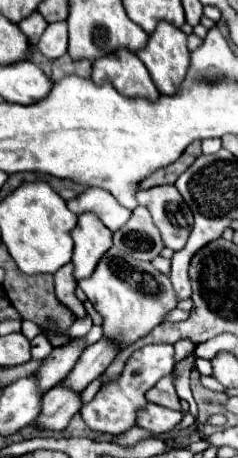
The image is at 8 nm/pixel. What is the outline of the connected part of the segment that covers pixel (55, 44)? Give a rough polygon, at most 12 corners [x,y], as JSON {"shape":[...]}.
{"shape":[[64,21],[50,23],[38,41],[46,59],[58,59],[68,49]]}

